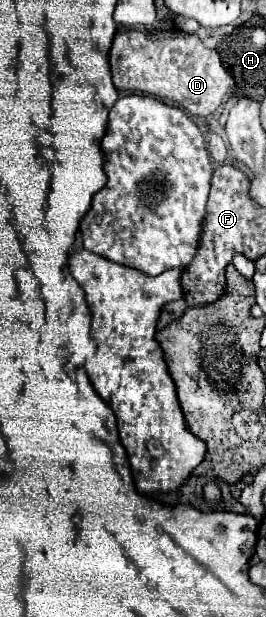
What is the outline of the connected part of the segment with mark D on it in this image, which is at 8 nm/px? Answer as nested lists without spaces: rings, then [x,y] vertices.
[[[138,29],[118,31],[110,49],[110,69],[114,87],[119,91],[118,99],[124,95],[156,97],[170,107],[182,109],[198,128],[201,118],[206,119],[207,128],[215,127],[216,123],[224,125],[230,109],[237,102],[234,79],[222,67],[218,51],[204,47],[196,35],[176,39],[150,39]]]

